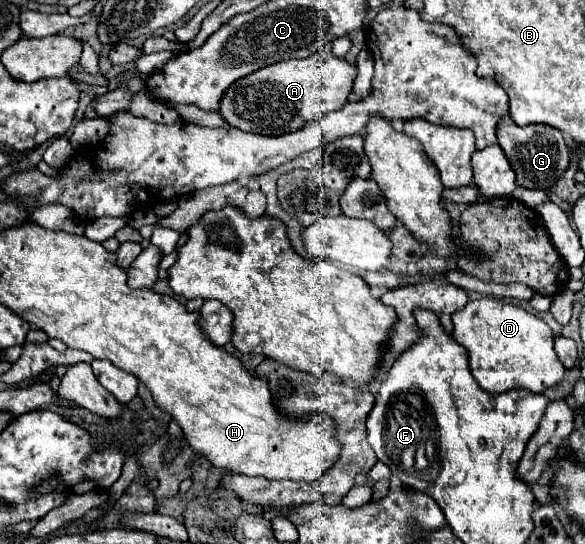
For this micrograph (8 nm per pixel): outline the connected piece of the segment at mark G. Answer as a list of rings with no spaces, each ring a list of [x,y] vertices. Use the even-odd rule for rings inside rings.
[[[507,116],[497,124],[497,140],[517,174],[517,184],[523,188],[549,190],[569,168],[569,148],[563,134],[551,126],[517,126]]]

